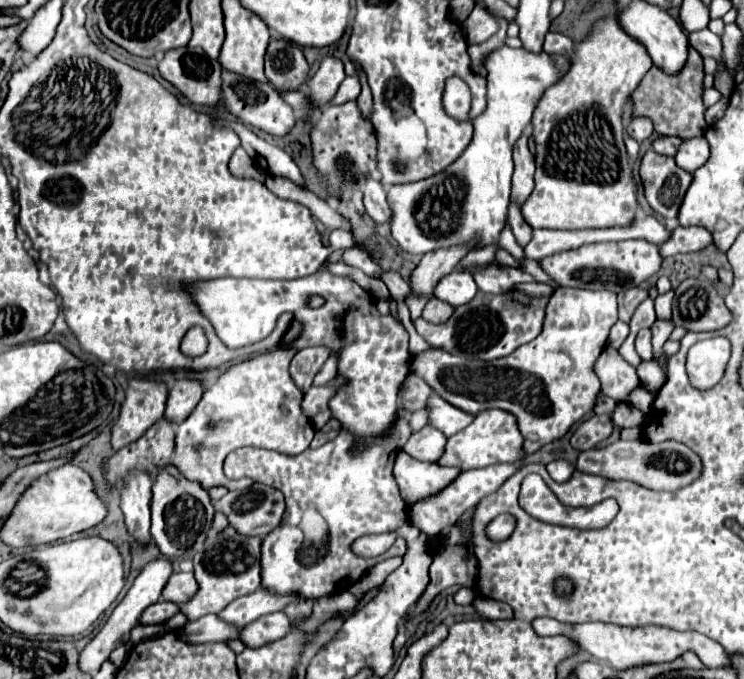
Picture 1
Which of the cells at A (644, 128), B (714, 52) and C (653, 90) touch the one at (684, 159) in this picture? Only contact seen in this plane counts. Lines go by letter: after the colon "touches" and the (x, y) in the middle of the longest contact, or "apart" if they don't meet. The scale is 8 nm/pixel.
A: apart
B: apart
C: touches (693, 137)

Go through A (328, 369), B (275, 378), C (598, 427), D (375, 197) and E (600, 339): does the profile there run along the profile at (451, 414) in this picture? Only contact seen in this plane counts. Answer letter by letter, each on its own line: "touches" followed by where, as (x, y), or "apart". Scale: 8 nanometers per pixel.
A: apart
B: apart
C: apart
D: apart
E: touches (453, 404)

